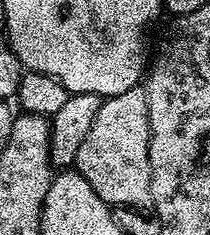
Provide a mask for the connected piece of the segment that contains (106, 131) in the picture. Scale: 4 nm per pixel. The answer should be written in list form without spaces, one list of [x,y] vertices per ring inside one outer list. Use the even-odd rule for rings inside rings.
[[[137,85],[127,92],[103,98],[88,137],[80,141],[76,169],[105,203],[139,209],[151,206],[150,118],[145,86]]]

